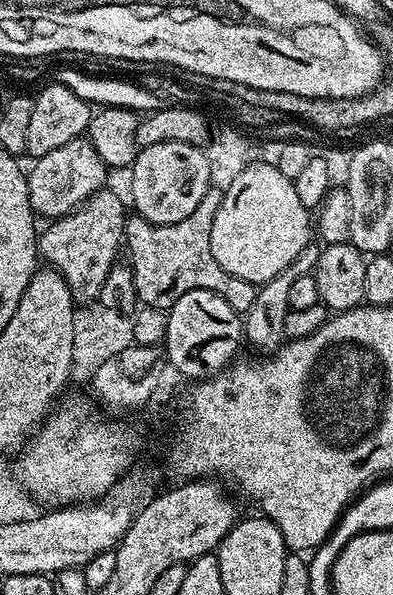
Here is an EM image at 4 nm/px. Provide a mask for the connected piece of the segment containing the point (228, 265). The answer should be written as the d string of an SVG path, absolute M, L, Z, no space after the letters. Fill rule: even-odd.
M252 161L235 176L234 183L222 193L219 212L215 212L215 220L211 224L211 256L215 256L215 260L219 260L219 268L231 272L231 276L239 276L239 280L247 280L254 284L264 284L270 282L275 276L279 276L283 272L283 268L290 266L295 260L295 256L299 256L299 252L303 252L303 248L310 245L311 242L311 238L309 238L309 232L311 236L311 214L310 211L303 208L299 195L296 194L293 187L293 180L285 176L272 161L265 161Z

